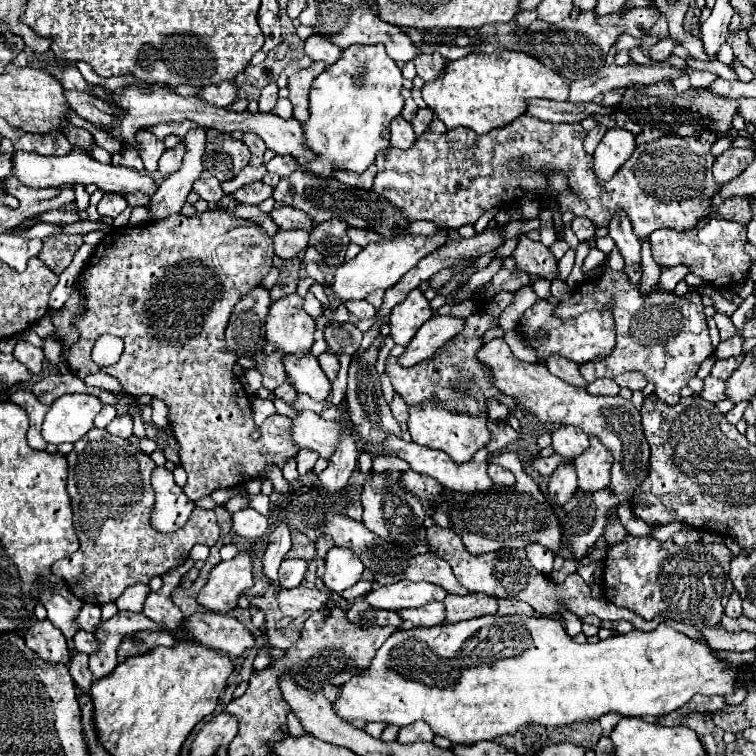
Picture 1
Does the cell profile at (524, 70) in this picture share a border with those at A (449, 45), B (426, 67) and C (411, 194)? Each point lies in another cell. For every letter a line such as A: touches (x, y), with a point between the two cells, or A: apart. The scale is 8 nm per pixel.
A: touches (515, 51)
B: touches (440, 74)
C: touches (491, 129)

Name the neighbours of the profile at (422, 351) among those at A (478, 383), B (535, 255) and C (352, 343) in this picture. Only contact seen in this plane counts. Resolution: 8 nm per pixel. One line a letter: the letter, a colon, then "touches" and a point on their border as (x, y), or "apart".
A: touches (433, 354)
B: apart
C: apart

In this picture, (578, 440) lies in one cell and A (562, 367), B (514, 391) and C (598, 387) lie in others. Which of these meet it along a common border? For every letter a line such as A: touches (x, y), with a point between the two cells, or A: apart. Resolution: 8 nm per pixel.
A: apart
B: touches (572, 425)
C: apart

